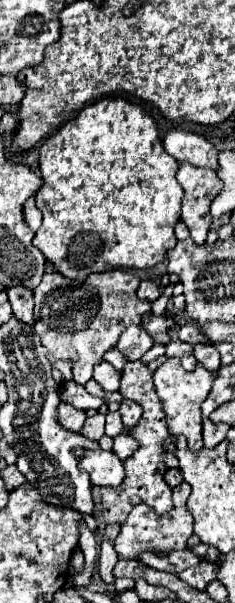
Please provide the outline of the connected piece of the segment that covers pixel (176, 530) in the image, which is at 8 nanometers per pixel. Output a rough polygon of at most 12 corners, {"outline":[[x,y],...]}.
{"outline":[[187,482],[173,488],[171,512],[137,504],[115,550],[137,560],[143,552],[185,550],[193,516]]}

